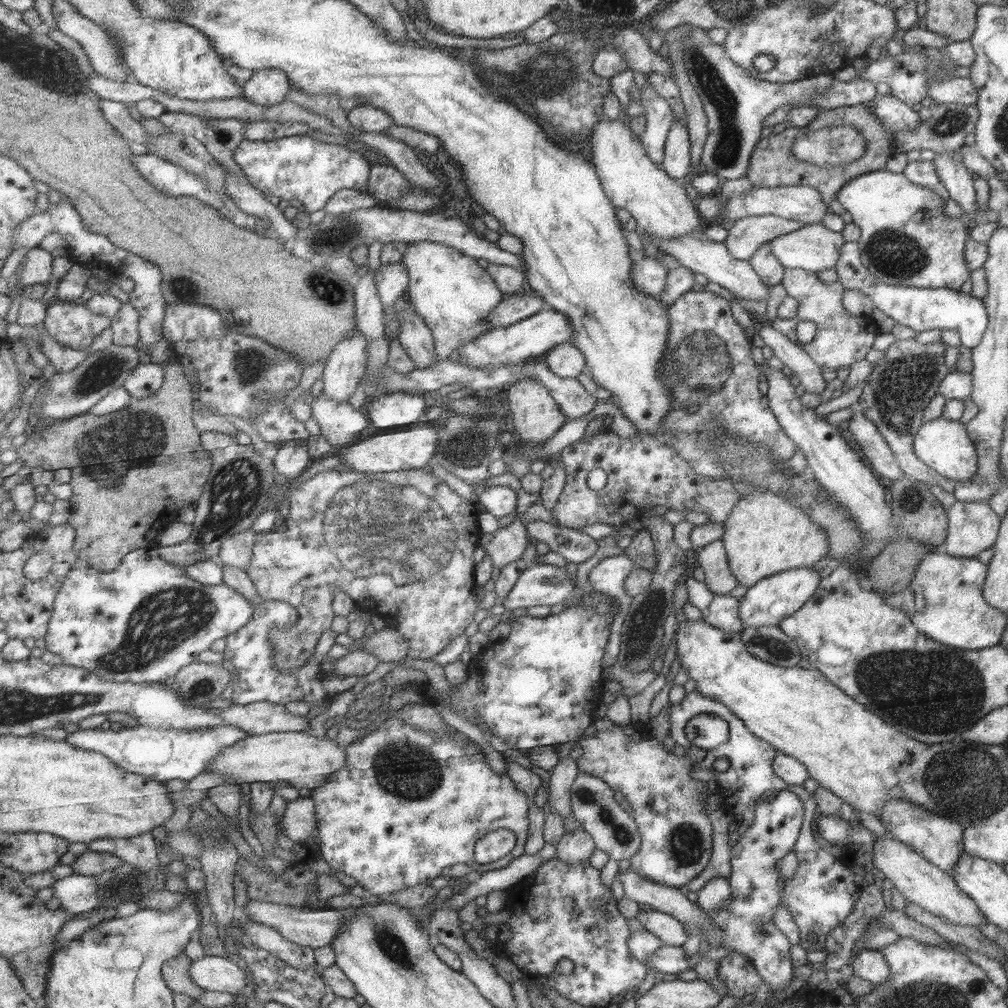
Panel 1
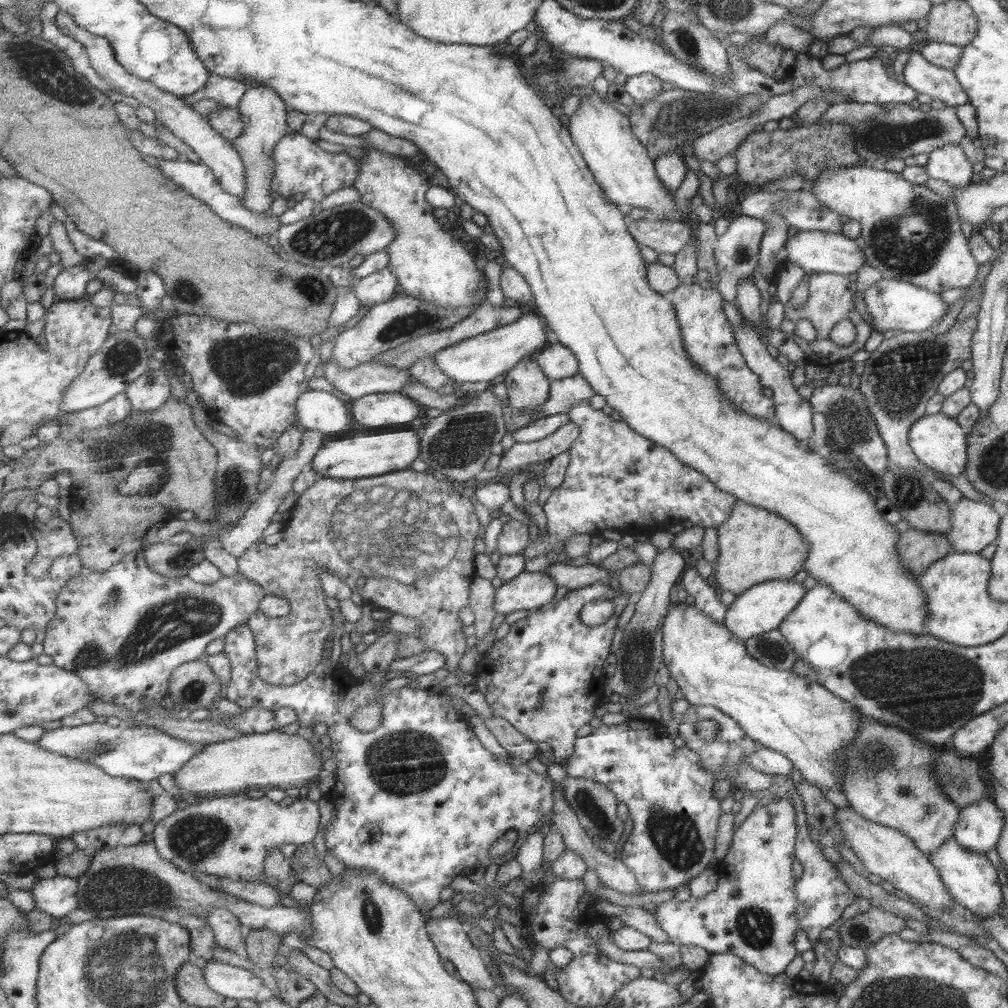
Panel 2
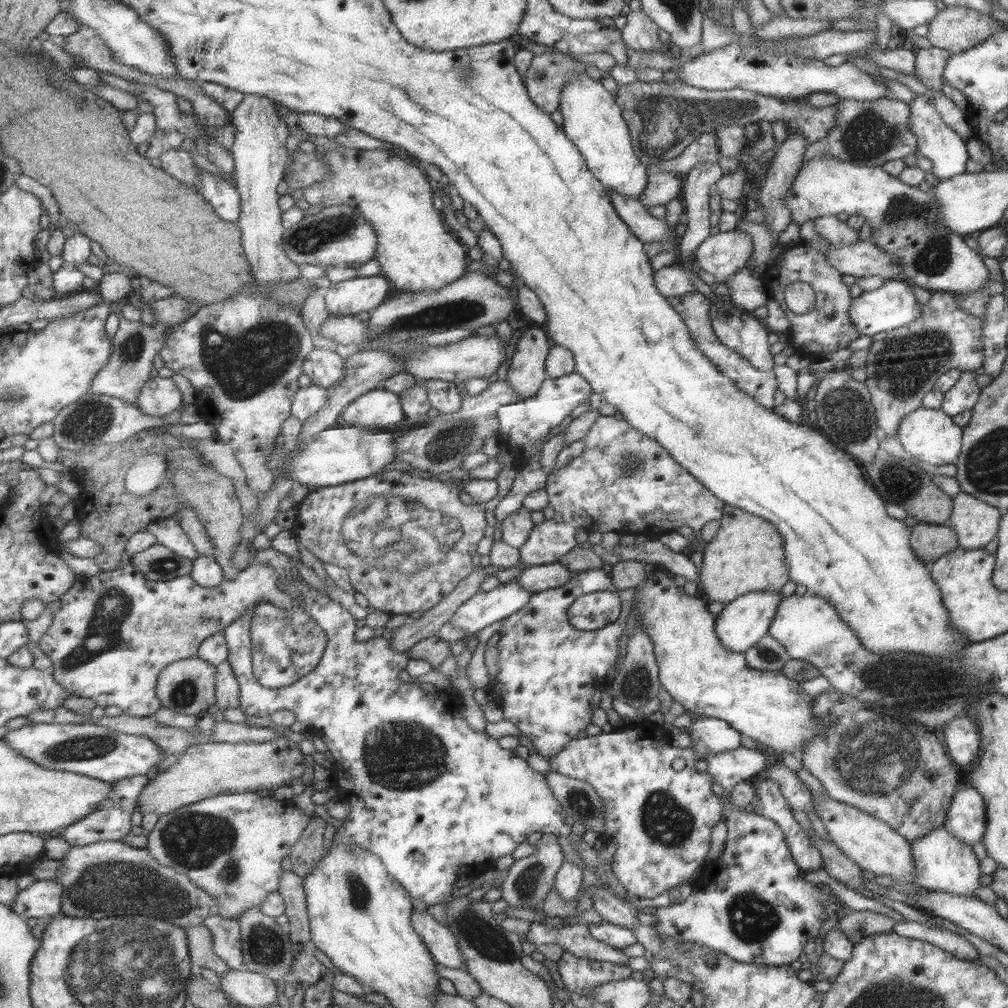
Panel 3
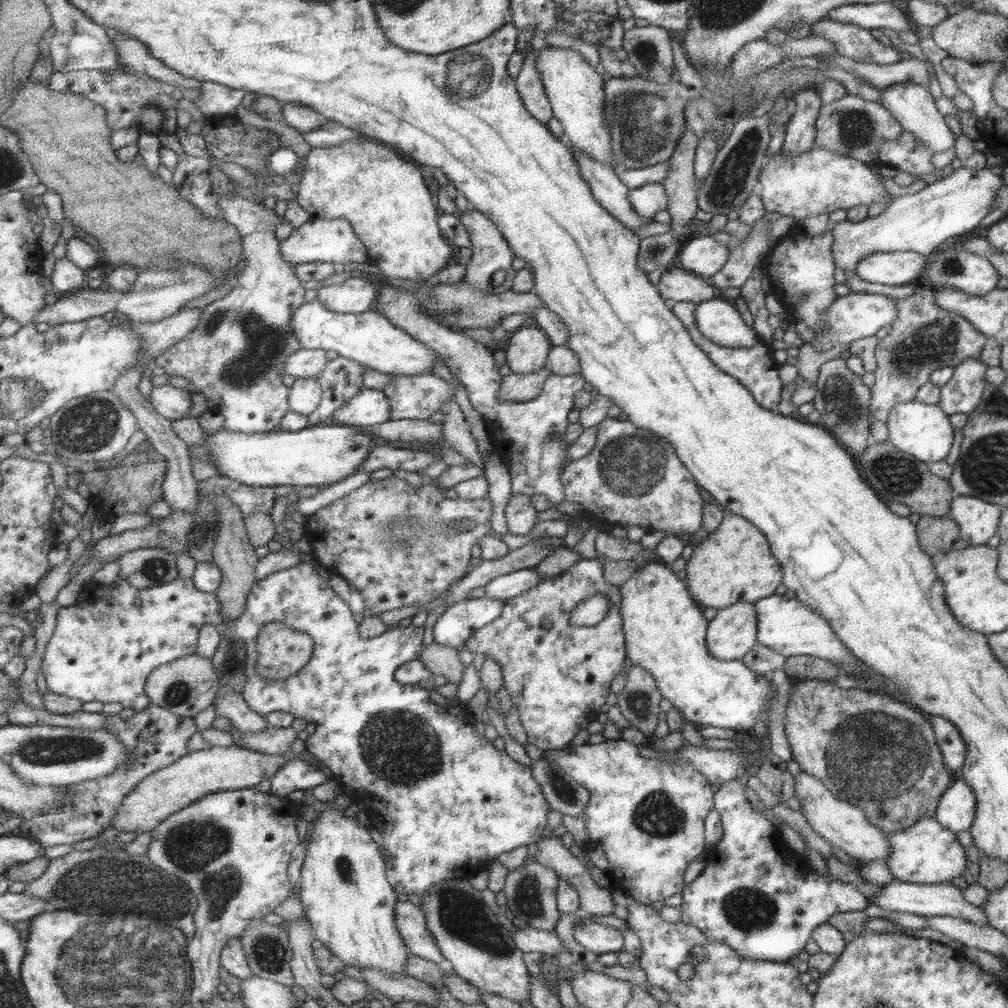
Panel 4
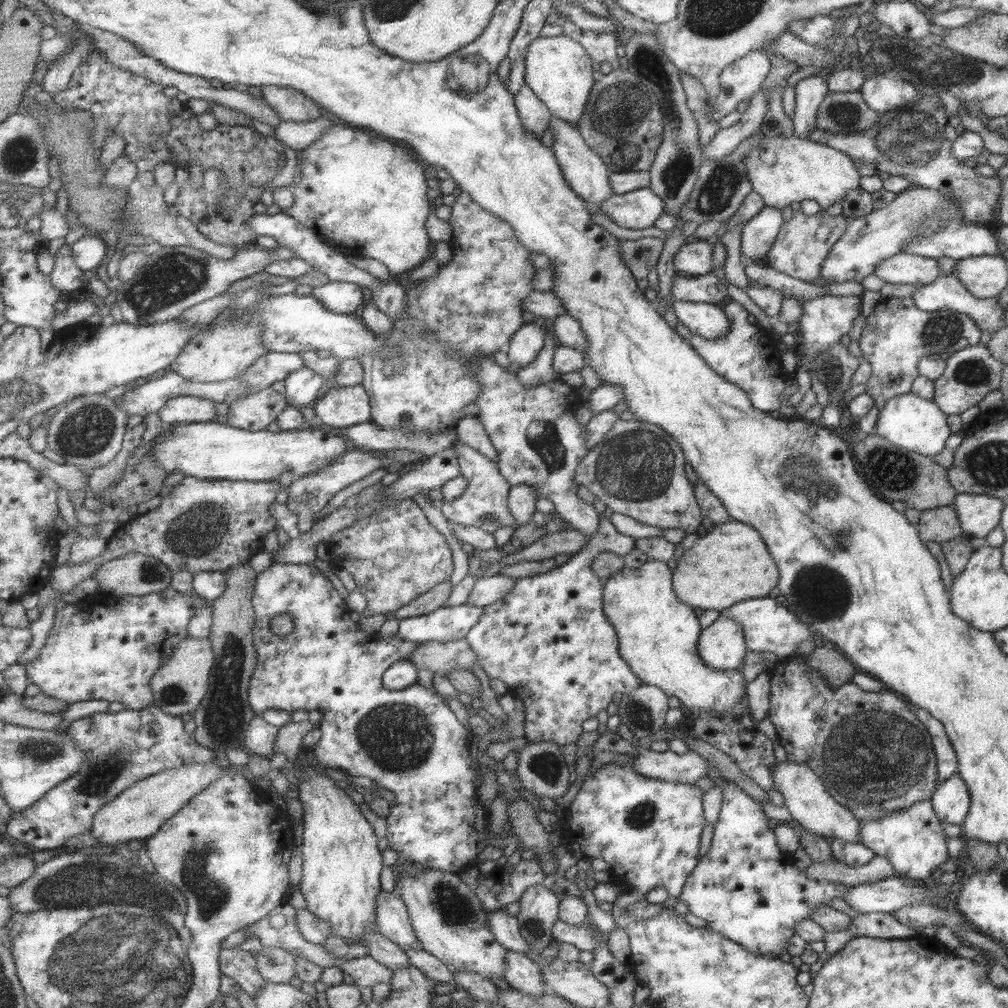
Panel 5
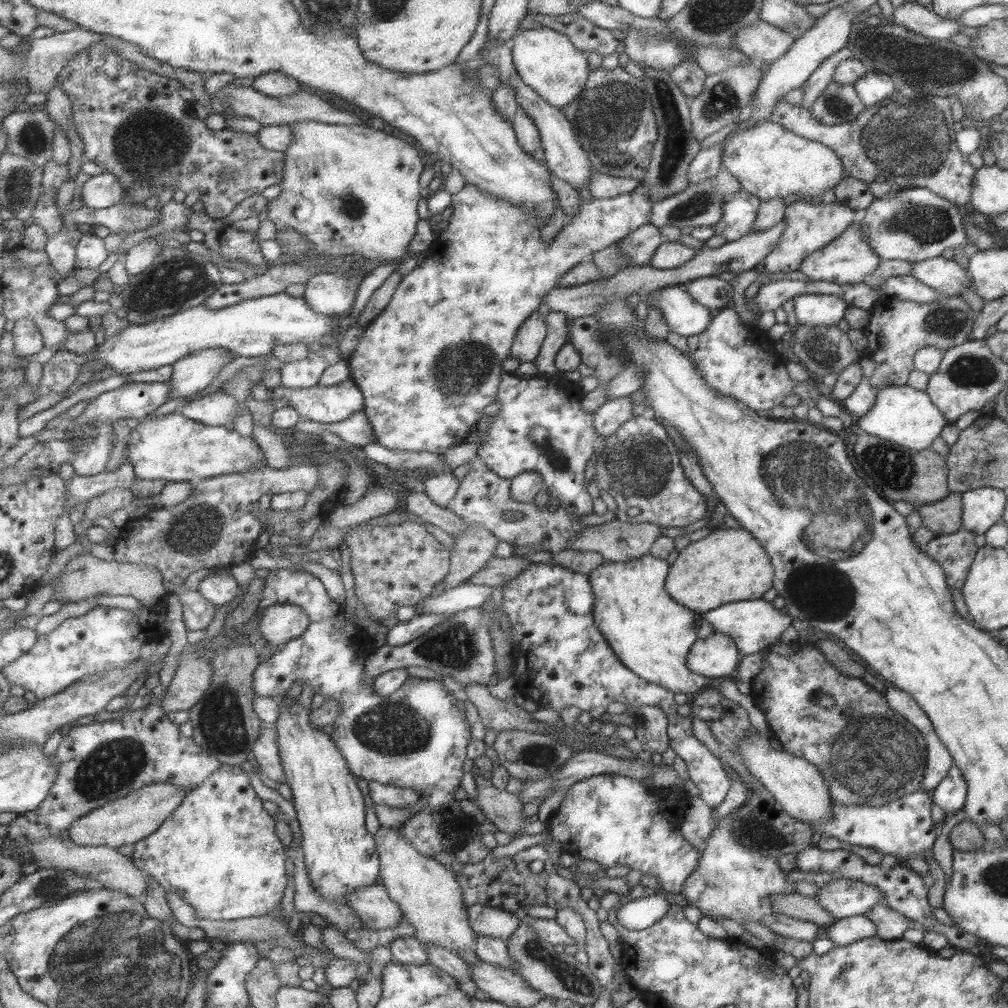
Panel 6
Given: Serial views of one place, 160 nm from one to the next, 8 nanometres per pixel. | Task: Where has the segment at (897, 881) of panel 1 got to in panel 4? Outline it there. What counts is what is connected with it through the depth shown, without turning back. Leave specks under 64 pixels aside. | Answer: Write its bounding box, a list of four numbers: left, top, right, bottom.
[792,773,888,863]

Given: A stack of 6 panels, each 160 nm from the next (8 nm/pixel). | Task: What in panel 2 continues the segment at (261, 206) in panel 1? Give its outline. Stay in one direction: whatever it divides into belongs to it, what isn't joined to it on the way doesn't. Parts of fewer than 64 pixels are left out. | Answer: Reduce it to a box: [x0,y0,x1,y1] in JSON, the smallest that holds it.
[57,11,246,198]

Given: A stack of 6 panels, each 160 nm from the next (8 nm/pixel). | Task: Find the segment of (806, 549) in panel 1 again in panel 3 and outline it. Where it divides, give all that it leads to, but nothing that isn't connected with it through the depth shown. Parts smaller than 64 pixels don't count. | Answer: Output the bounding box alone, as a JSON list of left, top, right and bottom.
[698,505,789,604]

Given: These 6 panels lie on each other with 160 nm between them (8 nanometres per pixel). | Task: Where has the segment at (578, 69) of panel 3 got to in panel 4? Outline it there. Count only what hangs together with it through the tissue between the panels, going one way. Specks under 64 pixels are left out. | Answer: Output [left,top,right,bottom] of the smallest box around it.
[514,52,552,125]

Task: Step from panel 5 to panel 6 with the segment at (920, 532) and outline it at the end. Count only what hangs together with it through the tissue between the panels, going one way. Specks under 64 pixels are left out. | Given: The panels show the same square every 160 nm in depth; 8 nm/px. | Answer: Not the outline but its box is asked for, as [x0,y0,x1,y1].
[916,492,962,535]

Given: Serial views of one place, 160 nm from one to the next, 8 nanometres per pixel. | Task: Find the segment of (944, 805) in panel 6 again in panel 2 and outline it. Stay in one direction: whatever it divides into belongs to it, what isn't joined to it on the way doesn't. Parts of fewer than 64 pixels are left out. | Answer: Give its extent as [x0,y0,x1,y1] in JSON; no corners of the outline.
[952,798,1003,853]

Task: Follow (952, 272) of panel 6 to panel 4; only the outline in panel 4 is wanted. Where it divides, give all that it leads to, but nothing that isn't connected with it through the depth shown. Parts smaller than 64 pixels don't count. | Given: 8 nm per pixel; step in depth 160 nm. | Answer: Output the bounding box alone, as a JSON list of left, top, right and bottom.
[855,252,927,286]

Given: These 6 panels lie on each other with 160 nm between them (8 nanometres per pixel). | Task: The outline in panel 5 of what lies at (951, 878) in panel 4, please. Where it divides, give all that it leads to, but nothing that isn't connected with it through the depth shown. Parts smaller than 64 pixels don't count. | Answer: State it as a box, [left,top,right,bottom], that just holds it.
[858,799,950,882]

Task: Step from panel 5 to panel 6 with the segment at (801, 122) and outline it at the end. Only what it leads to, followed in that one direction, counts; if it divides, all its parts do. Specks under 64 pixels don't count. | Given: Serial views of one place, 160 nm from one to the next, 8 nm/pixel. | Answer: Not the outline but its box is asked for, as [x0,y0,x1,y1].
[800,47,853,109]

